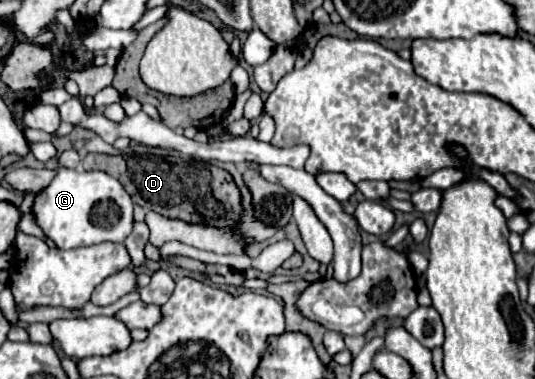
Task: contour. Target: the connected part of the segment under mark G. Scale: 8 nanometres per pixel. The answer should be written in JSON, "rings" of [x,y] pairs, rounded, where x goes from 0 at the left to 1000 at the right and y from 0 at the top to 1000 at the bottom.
{"rings":[[[110,446],[103,472],[65,515],[65,588],[110,657],[166,652],[193,636],[230,641],[249,599],[249,530],[230,488],[193,451]]]}

